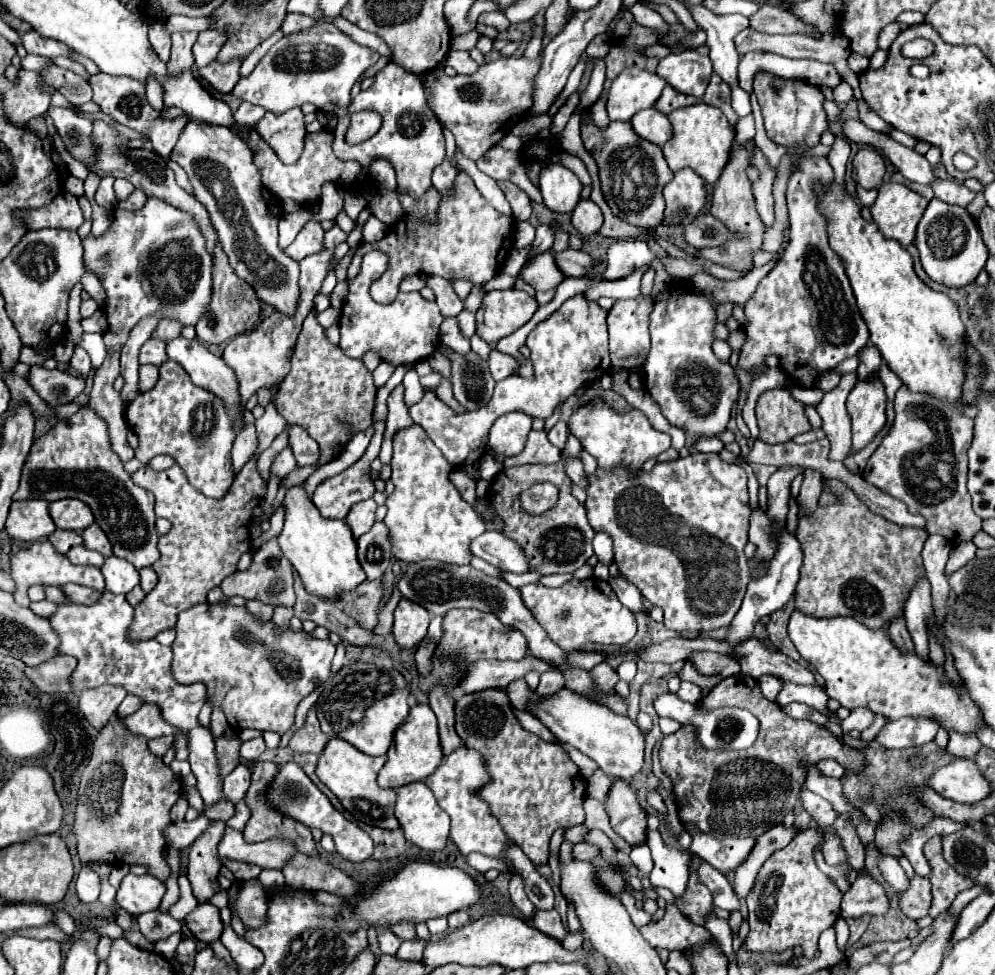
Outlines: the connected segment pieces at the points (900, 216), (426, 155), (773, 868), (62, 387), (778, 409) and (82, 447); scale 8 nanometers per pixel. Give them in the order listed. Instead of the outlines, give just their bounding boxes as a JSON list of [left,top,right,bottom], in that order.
[[870,183,928,247],[332,63,446,199],[744,827,842,959],[30,367,86,405],[756,389,810,445],[12,407,160,569]]

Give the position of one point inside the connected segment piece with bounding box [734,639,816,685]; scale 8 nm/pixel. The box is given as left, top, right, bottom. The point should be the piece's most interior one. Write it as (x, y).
(756, 659)

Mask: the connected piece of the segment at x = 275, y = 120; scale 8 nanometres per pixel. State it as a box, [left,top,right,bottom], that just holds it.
[256,107,304,163]

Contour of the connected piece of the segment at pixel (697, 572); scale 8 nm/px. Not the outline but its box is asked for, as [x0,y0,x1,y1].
[584,453,750,633]

